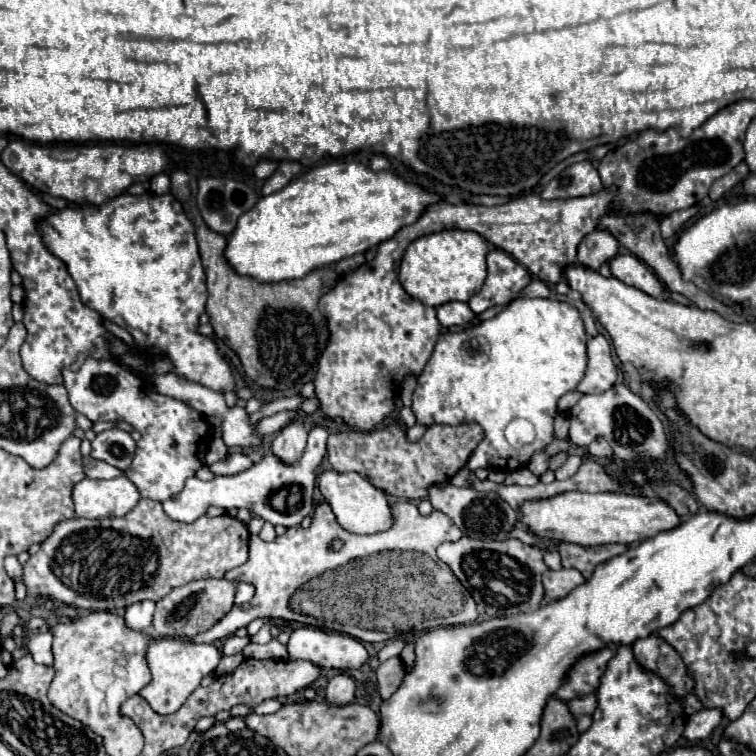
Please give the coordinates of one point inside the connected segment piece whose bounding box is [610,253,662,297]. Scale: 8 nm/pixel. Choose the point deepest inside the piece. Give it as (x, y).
(627, 268)

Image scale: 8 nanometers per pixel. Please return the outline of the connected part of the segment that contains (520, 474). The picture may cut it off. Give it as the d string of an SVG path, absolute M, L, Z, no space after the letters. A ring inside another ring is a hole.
M520 469L520 471L512 471L512 473L508 473L508 477L506 477L506 481L504 483L516 483L516 485L536 485L540 481L540 477L538 475L534 475L532 471L528 471L528 469Z

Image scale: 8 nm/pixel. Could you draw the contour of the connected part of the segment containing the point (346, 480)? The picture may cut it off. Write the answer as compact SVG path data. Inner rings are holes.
M326 471L318 479L318 489L326 497L326 501L330 503L338 523L346 531L360 533L360 535L372 535L372 533L378 533L378 531L388 531L394 525L394 515L390 511L388 495L382 489L374 487L368 479L364 479L358 473Z

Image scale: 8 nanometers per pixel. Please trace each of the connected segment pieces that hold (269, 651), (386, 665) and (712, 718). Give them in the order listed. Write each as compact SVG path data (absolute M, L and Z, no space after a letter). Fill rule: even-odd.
M272 639L266 645L256 645L256 643L248 643L242 649L244 657L254 657L254 659L276 659L276 661L292 661L286 647L282 643L278 643L276 639Z
M392 657L392 659L378 665L378 669L376 669L378 691L384 701L390 699L390 695L394 695L394 691L402 685L404 675L406 675L406 669L404 669L400 657Z
M700 709L698 713L694 713L684 729L684 737L688 741L702 741L706 739L722 721L722 709Z

